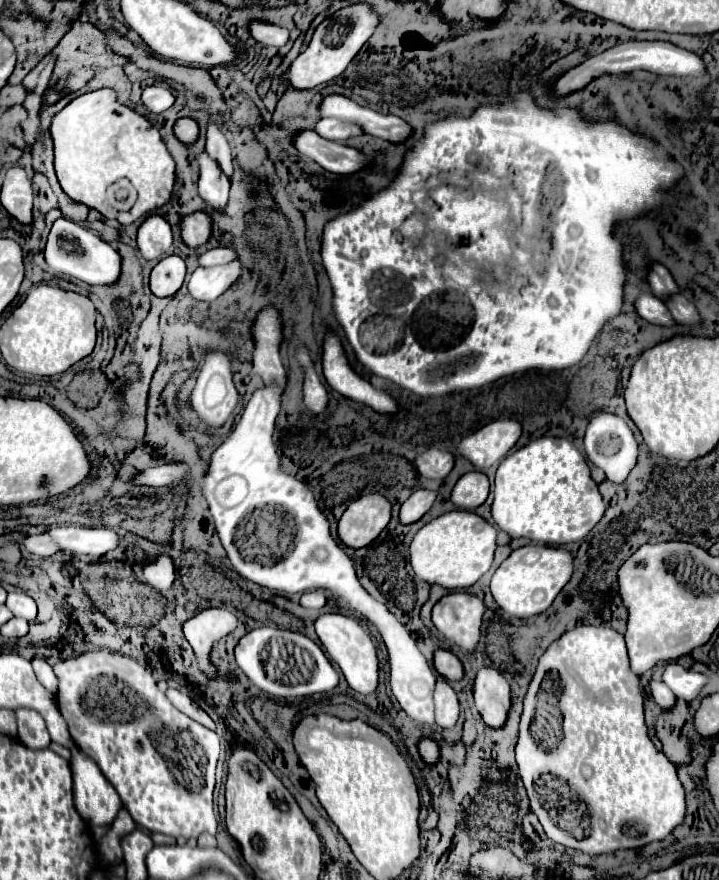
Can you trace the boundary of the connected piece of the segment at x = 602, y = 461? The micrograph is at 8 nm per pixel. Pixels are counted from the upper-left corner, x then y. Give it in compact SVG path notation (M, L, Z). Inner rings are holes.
M597 413L591 417L587 431L585 431L585 453L587 459L605 471L607 479L613 483L623 483L629 475L629 471L635 467L637 461L637 441L633 437L633 431L627 427L627 423L613 415L613 413Z

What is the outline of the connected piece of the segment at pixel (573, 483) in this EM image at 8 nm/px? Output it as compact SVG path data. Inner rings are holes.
M539 437L519 451L507 455L497 469L495 475L495 499L491 507L491 515L495 523L507 531L511 537L527 537L535 543L545 545L567 545L573 541L581 541L603 517L605 505L597 483L591 479L589 465L579 449L561 437Z

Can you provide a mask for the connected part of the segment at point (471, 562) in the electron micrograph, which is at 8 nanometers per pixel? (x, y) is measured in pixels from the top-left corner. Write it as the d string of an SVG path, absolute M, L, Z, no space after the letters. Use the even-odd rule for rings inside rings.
M455 509L429 521L411 541L411 567L415 575L427 583L437 583L445 589L467 589L483 573L489 571L495 551L495 527L473 511Z

